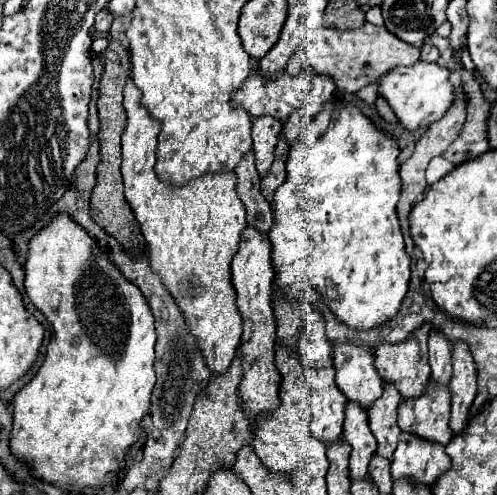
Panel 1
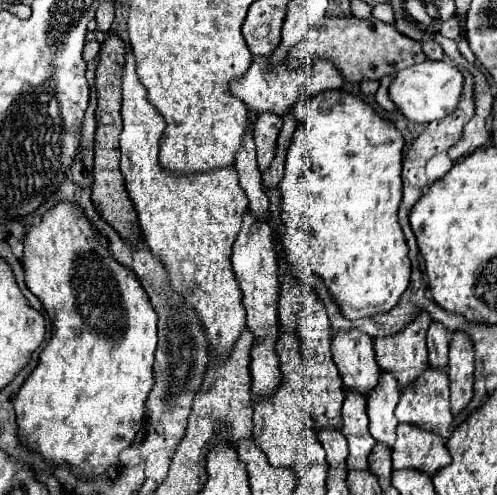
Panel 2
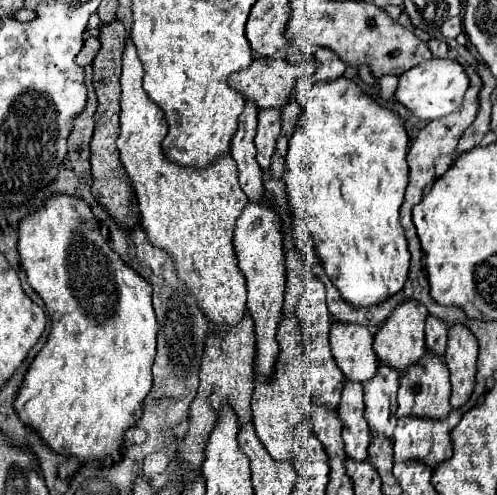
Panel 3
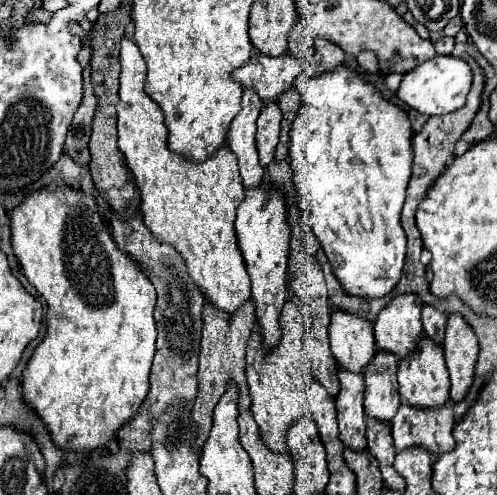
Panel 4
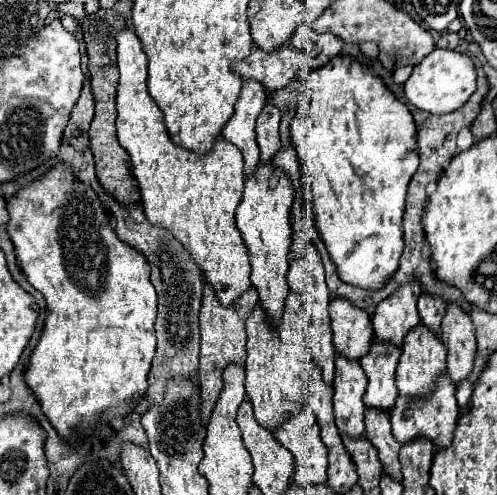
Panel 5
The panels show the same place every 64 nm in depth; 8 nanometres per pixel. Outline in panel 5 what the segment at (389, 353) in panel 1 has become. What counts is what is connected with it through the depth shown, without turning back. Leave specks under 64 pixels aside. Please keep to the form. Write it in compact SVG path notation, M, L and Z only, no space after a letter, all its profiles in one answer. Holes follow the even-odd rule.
M416 284L398 288L390 298L382 300L372 318L376 338L386 344L402 346L410 328L420 324L416 302L422 290Z

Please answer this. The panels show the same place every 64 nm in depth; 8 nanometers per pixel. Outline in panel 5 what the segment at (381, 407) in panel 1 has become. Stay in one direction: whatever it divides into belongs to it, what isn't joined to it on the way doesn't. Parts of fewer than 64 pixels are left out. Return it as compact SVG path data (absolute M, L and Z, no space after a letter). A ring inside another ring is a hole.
M374 340L368 356L360 360L360 366L368 376L368 388L364 394L364 404L368 408L390 412L392 404L396 404L398 388L394 384L394 372L400 354L400 348Z

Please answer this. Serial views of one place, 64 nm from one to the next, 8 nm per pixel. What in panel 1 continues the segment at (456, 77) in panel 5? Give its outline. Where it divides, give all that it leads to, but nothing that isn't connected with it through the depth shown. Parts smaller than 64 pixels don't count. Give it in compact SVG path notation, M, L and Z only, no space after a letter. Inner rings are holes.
M420 60L412 66L392 68L392 72L384 74L378 82L378 96L382 96L388 102L388 106L398 116L398 122L406 130L428 128L432 122L440 120L446 114L446 110L454 104L456 96L454 96L454 84L450 76L452 74L448 68Z

